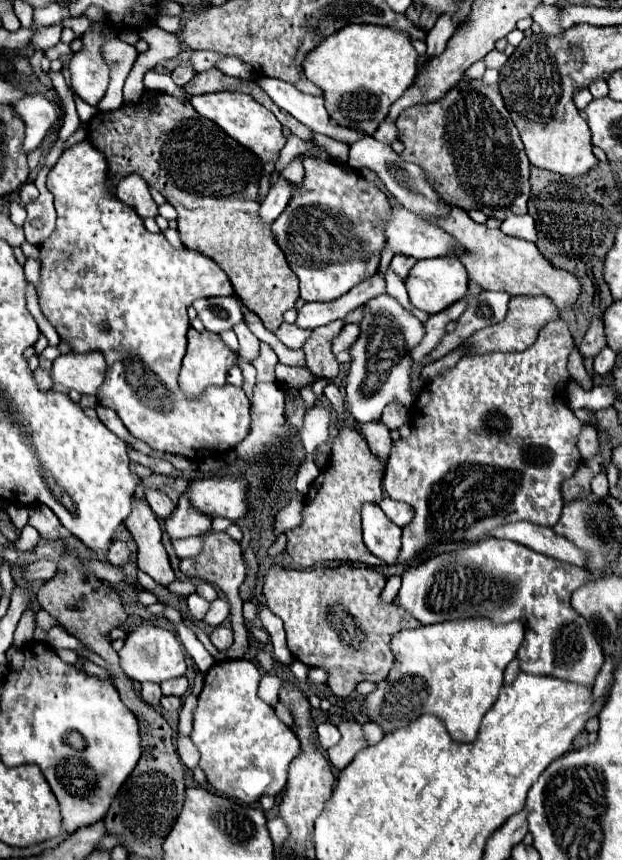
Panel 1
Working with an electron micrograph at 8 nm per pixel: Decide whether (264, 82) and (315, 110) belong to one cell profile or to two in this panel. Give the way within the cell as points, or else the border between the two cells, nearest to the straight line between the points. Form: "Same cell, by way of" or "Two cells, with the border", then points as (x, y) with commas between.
Same cell, by way of (289, 103)

